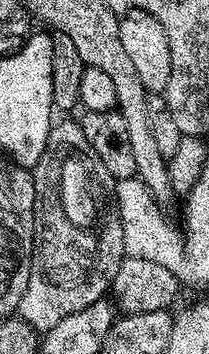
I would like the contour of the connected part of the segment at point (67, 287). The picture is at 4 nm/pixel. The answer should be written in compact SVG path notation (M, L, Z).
M78 120L52 124L45 151L33 170L35 179L35 214L33 215L33 255L29 283L19 300L18 316L35 329L46 331L57 327L61 319L82 311L89 303L108 296L113 279L124 259L123 232L119 204L115 202L115 178L105 171L105 163L97 159L97 151L89 147L85 131Z

